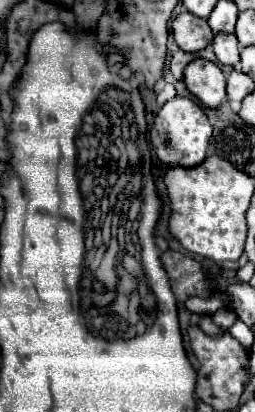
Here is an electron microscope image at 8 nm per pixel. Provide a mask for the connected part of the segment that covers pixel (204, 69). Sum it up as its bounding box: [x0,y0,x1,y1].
[185,59,225,107]

